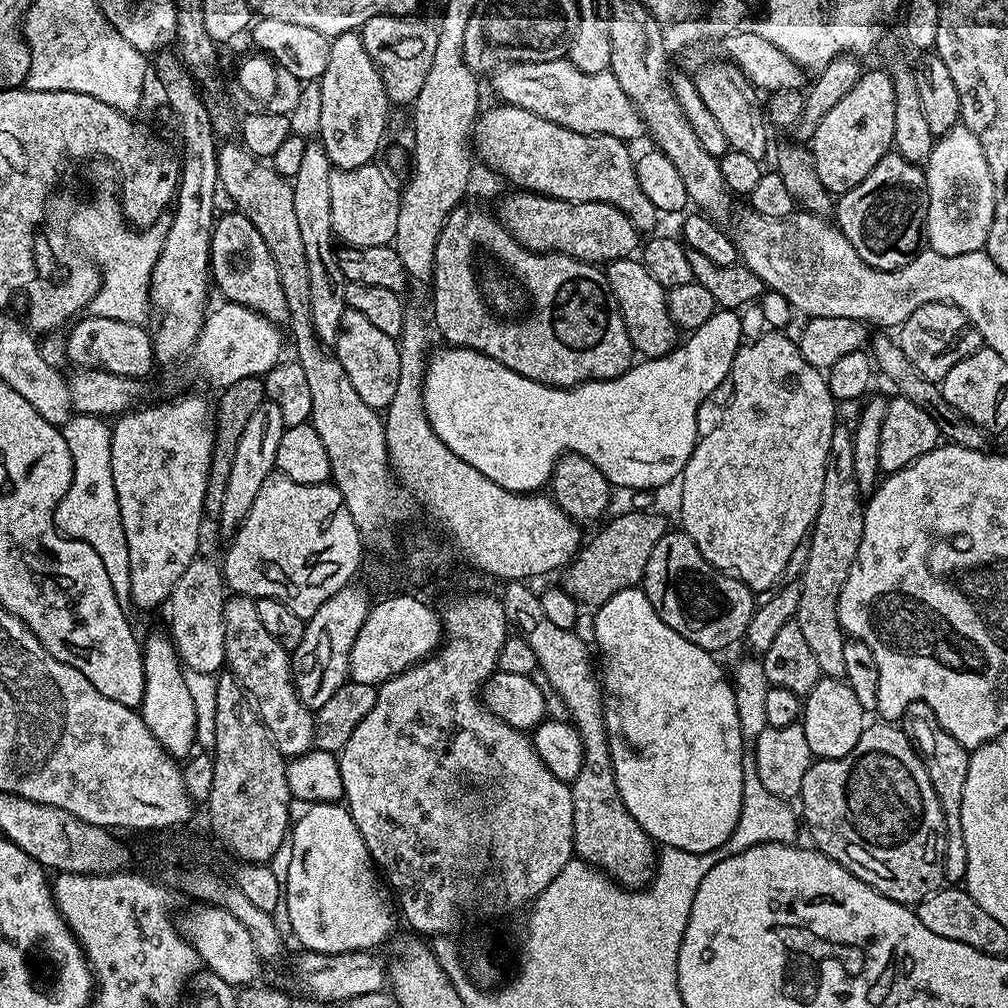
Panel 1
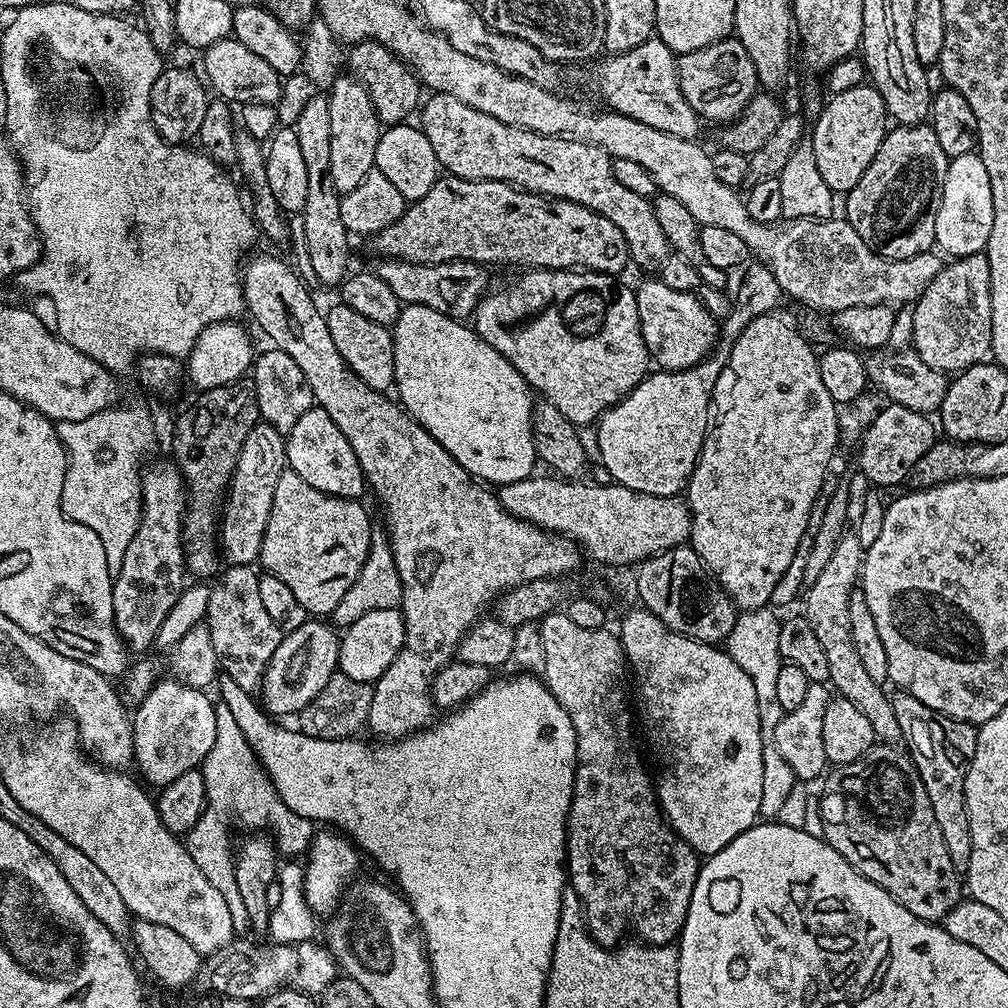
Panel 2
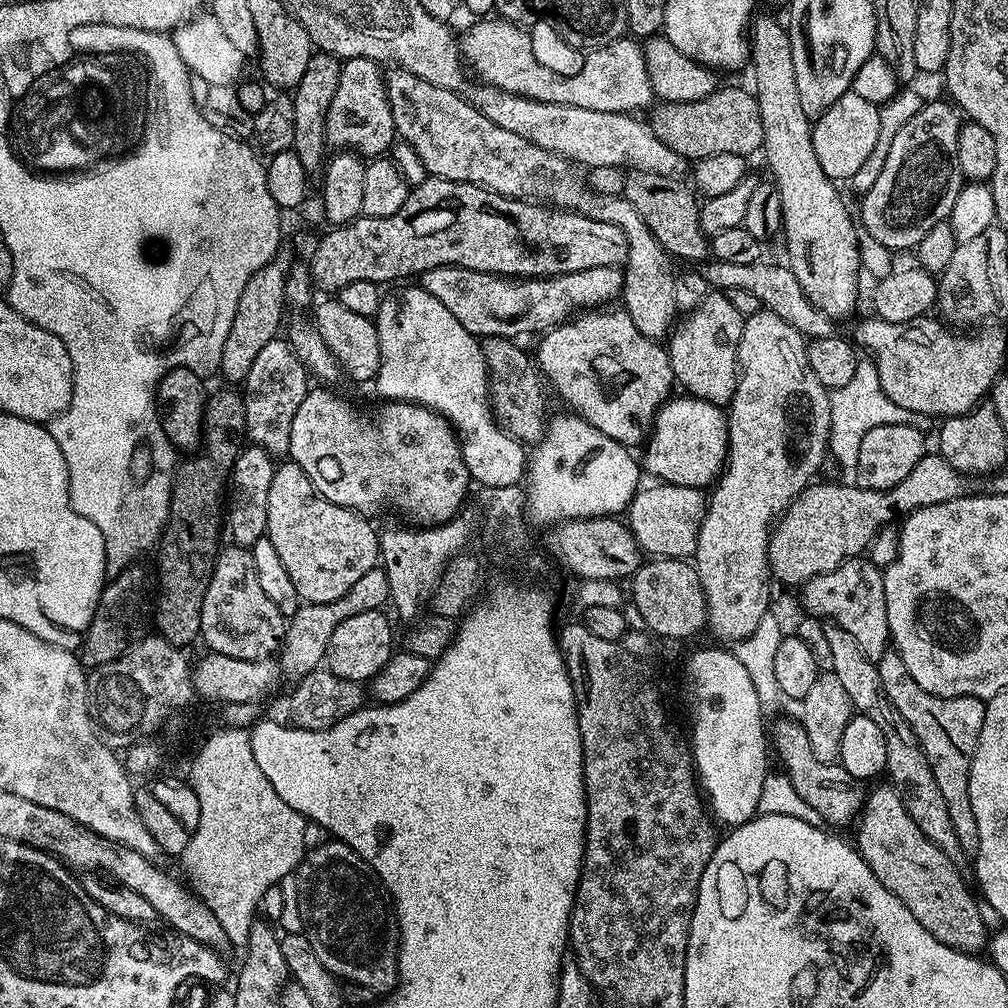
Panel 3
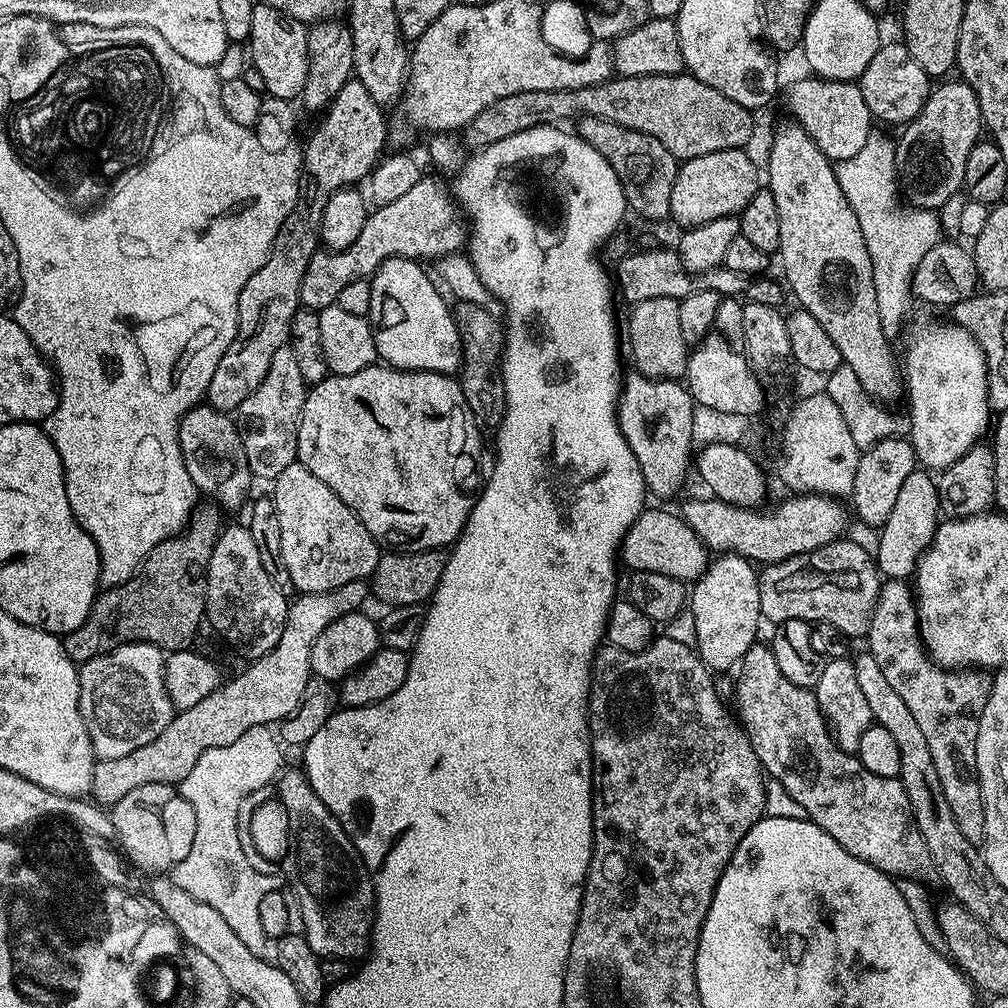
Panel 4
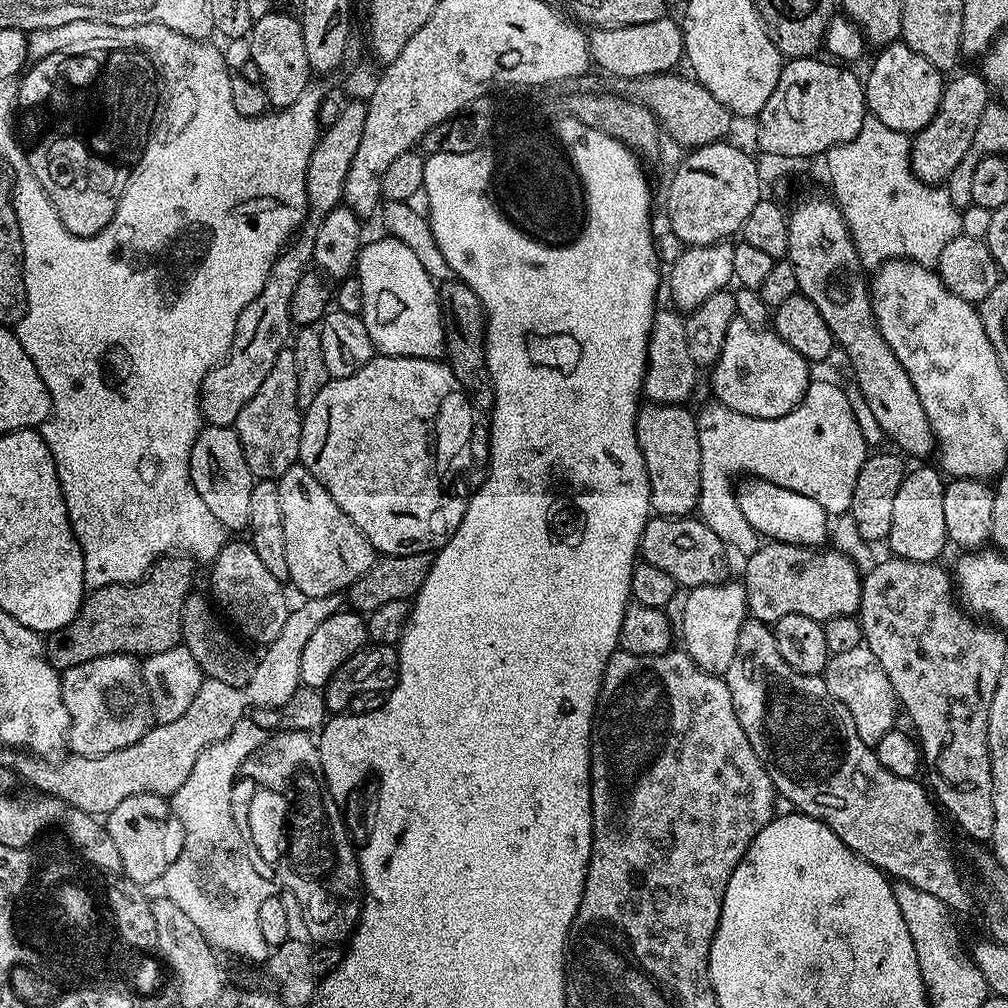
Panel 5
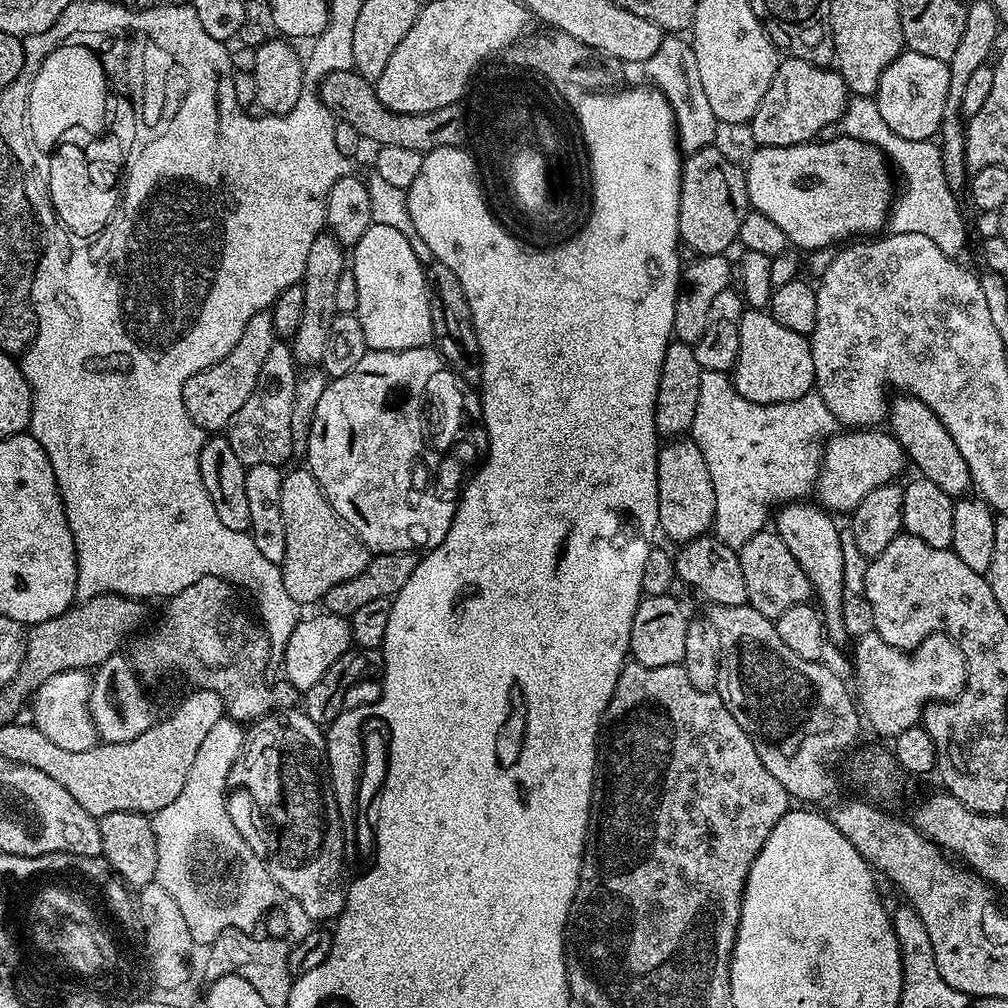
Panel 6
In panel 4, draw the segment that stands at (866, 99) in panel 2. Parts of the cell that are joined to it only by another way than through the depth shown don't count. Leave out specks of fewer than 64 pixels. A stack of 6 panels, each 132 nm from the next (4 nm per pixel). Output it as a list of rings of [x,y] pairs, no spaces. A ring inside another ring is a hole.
[[[815,74],[805,77],[805,80],[794,81],[788,88],[788,112],[792,115],[789,117],[800,124],[802,130],[810,134],[810,138],[814,138],[818,150],[822,150],[822,154],[826,154],[828,160],[835,162],[854,158],[854,154],[858,154],[858,150],[862,150],[862,146],[866,146],[868,139],[874,135],[874,117],[866,106],[866,98],[862,98],[859,83],[850,80],[821,80]]]

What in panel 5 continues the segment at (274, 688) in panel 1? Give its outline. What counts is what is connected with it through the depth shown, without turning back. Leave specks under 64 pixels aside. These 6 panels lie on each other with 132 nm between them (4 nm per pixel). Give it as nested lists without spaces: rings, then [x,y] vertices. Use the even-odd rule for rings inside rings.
[[[225,543],[224,548],[216,556],[211,565],[212,580],[211,595],[217,601],[228,607],[228,612],[240,623],[240,628],[252,640],[257,640],[261,646],[267,646],[282,634],[284,623],[290,611],[290,603],[284,597],[285,585],[262,566],[258,554],[254,554],[251,543]]]

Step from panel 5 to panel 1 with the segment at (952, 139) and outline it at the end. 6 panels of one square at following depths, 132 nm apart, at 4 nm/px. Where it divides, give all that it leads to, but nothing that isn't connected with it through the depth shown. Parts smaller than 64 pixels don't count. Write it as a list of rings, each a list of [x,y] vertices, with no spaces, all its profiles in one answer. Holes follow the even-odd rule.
[[[895,150],[883,156],[858,186],[843,193],[834,204],[834,223],[842,234],[846,234],[850,246],[858,250],[858,258],[883,272],[898,270],[918,255],[926,236],[924,223],[927,217],[925,169],[919,164],[911,164]]]

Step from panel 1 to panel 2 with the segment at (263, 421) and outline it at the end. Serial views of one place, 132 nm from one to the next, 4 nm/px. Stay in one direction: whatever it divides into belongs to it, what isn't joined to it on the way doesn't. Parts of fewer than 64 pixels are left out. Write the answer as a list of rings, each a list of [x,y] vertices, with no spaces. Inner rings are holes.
[[[256,423],[250,434],[246,434],[246,442],[242,442],[242,454],[238,454],[220,517],[218,552],[225,565],[255,565],[259,561],[266,522],[270,518],[270,506],[274,506],[274,486],[278,486],[278,478],[285,468],[285,433],[274,430],[274,426],[269,424]]]

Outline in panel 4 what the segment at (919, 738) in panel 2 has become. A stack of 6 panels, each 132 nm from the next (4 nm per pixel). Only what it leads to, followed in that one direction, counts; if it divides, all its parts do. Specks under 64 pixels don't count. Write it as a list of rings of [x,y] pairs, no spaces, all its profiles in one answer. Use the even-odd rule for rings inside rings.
[[[885,579],[881,583],[866,643],[867,651],[871,652],[874,662],[878,662],[883,676],[890,681],[890,686],[894,686],[902,702],[906,702],[930,745],[934,770],[938,770],[938,782],[942,782],[942,794],[946,794],[946,802],[950,802],[950,814],[954,814],[958,830],[962,830],[966,842],[983,845],[986,810],[982,806],[982,790],[976,773],[976,739],[978,722],[992,689],[989,673],[949,670],[932,663],[920,642],[913,589],[902,580]]]

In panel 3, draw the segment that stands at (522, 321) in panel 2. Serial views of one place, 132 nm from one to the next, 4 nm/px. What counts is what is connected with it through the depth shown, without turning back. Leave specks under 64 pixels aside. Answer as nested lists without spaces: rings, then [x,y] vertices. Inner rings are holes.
[[[620,306],[583,311],[575,318],[549,329],[539,340],[540,345],[534,351],[535,363],[551,391],[553,388],[572,407],[569,409],[575,415],[602,430],[606,438],[614,438],[622,445],[640,446],[645,443],[656,419],[656,411],[673,395],[672,388],[676,384],[667,347],[661,341],[646,338],[646,334],[630,322],[630,314]]]

